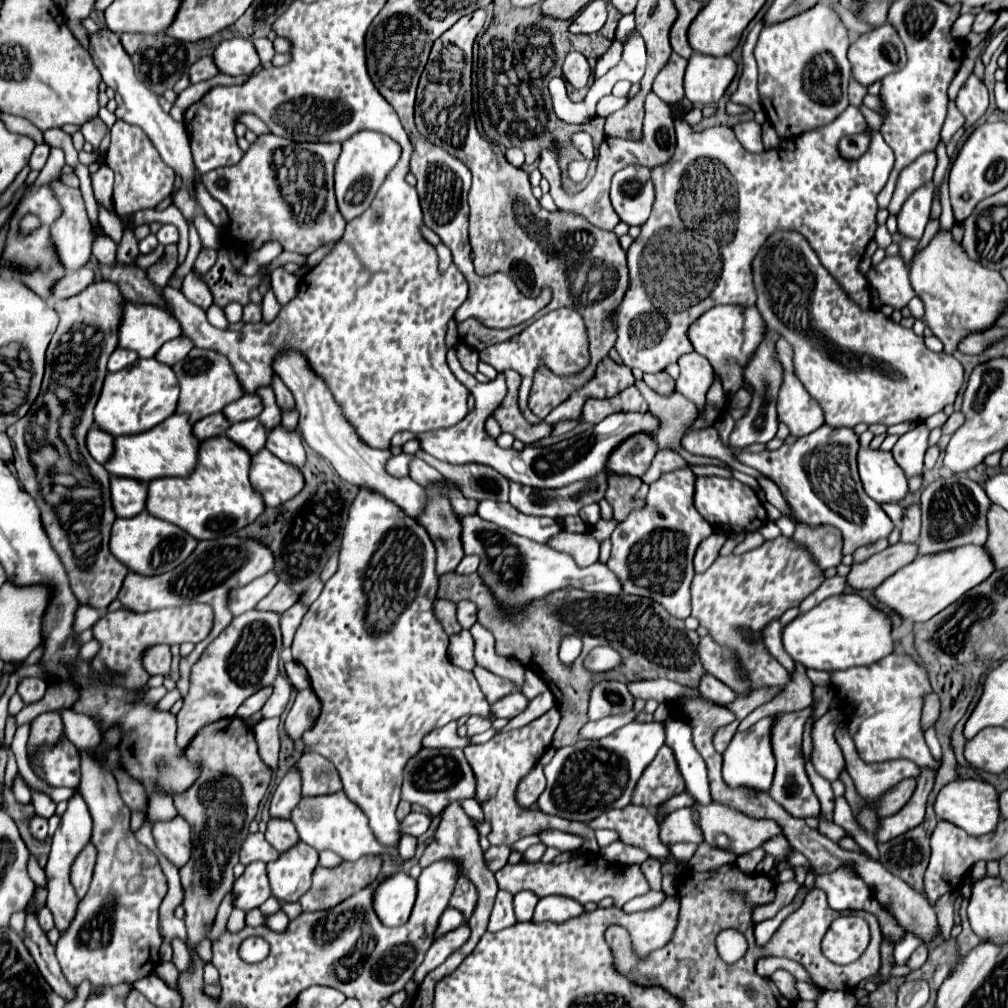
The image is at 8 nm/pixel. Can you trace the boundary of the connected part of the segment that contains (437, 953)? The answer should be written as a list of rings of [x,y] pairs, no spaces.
[[[462,924],[460,928],[450,930],[450,932],[442,934],[438,940],[434,940],[434,944],[430,946],[428,956],[424,958],[426,962],[420,966],[420,970],[416,970],[414,980],[420,984],[422,978],[424,978],[424,974],[428,974],[428,972],[434,970],[436,966],[440,966],[440,964],[442,964],[454,950],[458,950],[468,938],[470,938],[470,926],[468,926],[468,924]]]

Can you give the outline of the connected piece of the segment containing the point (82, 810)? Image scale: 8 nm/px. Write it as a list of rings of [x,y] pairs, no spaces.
[[[76,792],[74,798],[70,798],[68,802],[68,810],[62,816],[62,822],[56,830],[56,834],[52,836],[52,850],[48,856],[48,864],[44,868],[46,874],[46,888],[48,888],[48,902],[46,906],[50,908],[54,914],[54,926],[62,932],[64,926],[68,926],[68,922],[74,918],[79,899],[72,884],[70,884],[70,866],[76,860],[78,852],[86,846],[86,842],[90,840],[92,834],[92,818],[88,808],[84,806],[84,800],[80,798],[80,794]]]

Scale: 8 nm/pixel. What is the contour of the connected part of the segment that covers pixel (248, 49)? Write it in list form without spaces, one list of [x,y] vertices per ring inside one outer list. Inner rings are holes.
[[[246,38],[224,40],[214,50],[214,62],[220,68],[220,72],[230,74],[230,76],[250,74],[260,66],[258,52],[256,52],[254,44]]]

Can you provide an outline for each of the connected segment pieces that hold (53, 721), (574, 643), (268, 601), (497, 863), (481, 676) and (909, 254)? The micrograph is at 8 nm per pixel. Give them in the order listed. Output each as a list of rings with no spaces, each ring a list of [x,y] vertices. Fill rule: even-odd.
[[[44,712],[36,720],[32,720],[32,730],[30,730],[30,740],[28,740],[28,750],[32,746],[38,746],[40,742],[56,742],[56,734],[62,734],[62,720],[56,712]]]
[[[566,638],[560,646],[560,662],[570,668],[574,660],[580,656],[580,650],[582,650],[582,642],[578,638]]]
[[[278,582],[278,584],[270,590],[270,594],[264,596],[264,598],[256,604],[256,608],[258,608],[258,610],[268,610],[268,612],[280,614],[282,610],[290,608],[296,600],[298,600],[296,594],[292,594],[292,590],[288,590],[288,586],[284,586],[284,582]]]
[[[490,846],[484,852],[484,860],[486,860],[490,870],[500,870],[506,864],[508,856],[510,856],[510,848],[508,846]]]
[[[480,666],[474,668],[474,676],[476,676],[476,680],[478,680],[478,684],[480,684],[480,688],[482,688],[482,692],[490,704],[516,692],[514,682],[508,682],[504,678],[496,678],[494,674],[488,674],[488,670],[480,670]]]
[[[894,234],[892,238],[893,241],[900,246],[900,258],[902,258],[902,260],[908,264],[916,251],[918,241],[900,238],[900,234]]]

